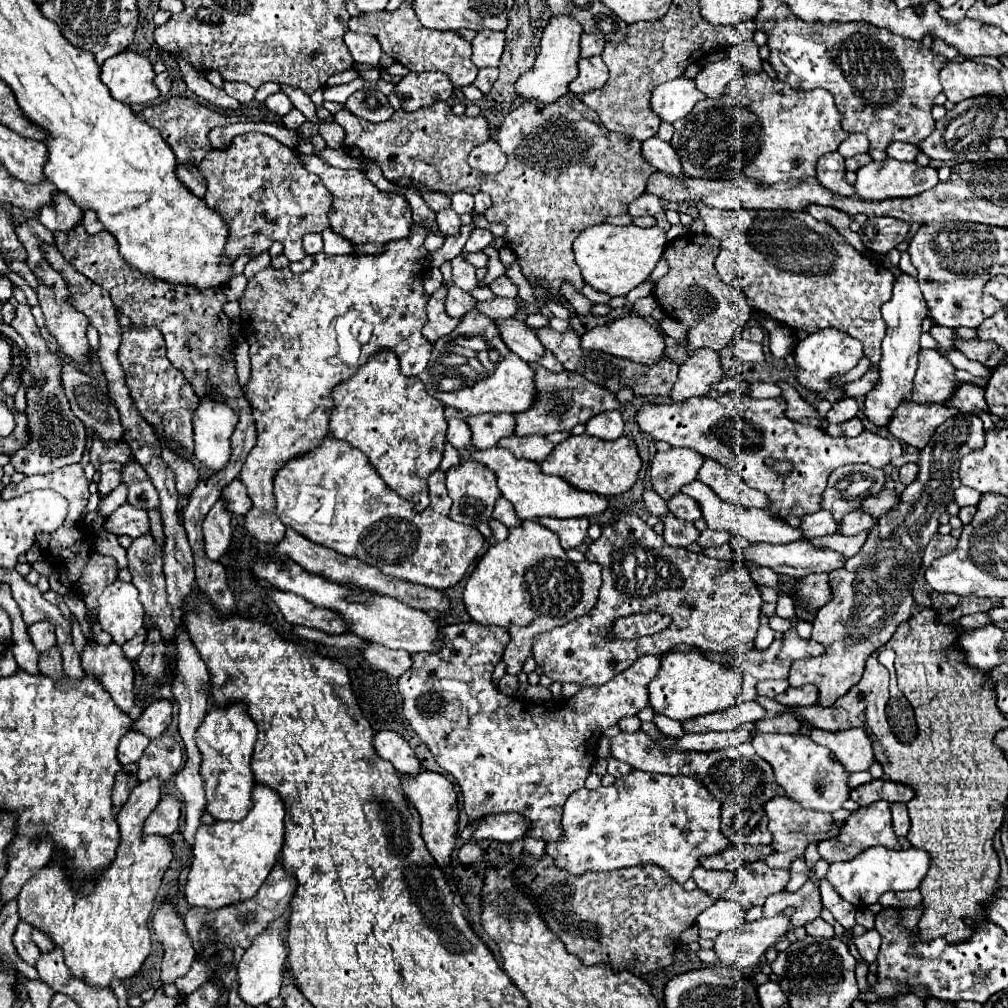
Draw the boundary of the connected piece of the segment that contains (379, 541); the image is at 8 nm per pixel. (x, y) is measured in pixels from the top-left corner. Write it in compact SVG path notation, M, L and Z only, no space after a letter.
M325 437L321 447L317 447L305 457L291 459L277 473L275 499L277 499L277 517L283 521L283 525L295 529L305 539L329 547L341 555L357 557L367 565L375 565L385 575L427 585L439 591L457 585L485 545L485 537L475 527L467 527L449 519L451 499L445 489L443 471L435 471L429 477L431 503L423 513L417 515L409 501L403 501L393 489L385 485L385 481L379 477L379 473L371 467L369 459L359 449L333 437Z

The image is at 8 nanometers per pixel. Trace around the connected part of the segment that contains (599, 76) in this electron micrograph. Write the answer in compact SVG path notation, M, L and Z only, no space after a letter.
M591 57L591 59L581 59L579 61L579 75L571 81L569 91L575 95L583 95L587 91L599 89L607 83L609 71L607 65L603 63L601 57Z

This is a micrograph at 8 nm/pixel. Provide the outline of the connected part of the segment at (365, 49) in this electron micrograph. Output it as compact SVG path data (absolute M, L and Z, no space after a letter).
M347 31L345 33L345 45L349 47L351 57L357 65L371 65L371 67L379 69L379 61L383 57L383 51L381 51L381 45L375 37Z

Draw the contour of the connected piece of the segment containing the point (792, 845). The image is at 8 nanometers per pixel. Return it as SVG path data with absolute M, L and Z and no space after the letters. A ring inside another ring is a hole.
M775 797L775 799L767 801L765 813L769 817L769 831L773 833L773 843L762 846L761 853L765 857L765 863L773 869L789 869L795 859L803 857L809 843L833 839L839 835L839 829L841 829L841 825L837 821L833 821L833 817L829 813L807 811L799 803L791 801L789 797ZM772 852L773 855L770 855Z

